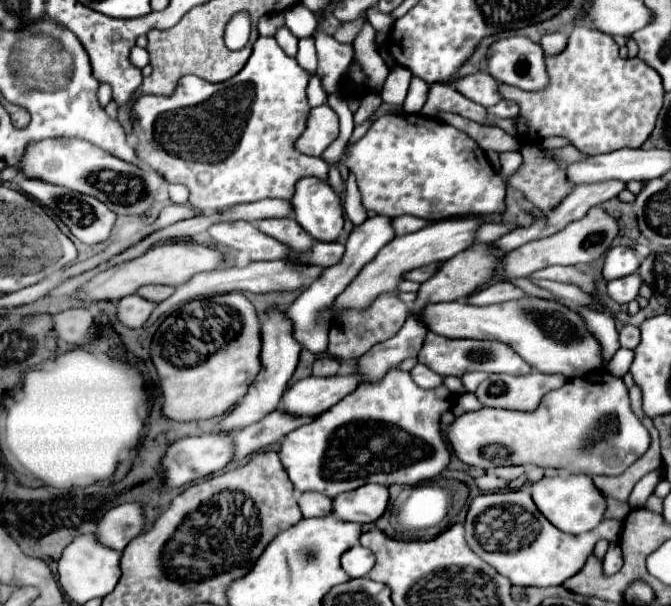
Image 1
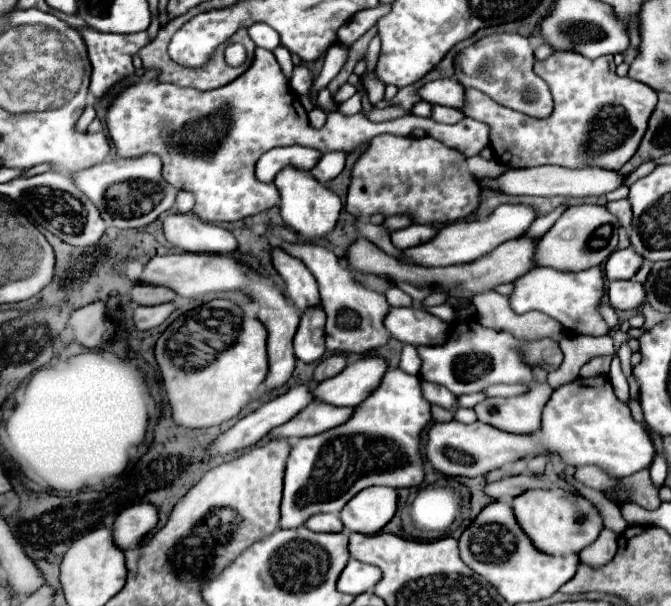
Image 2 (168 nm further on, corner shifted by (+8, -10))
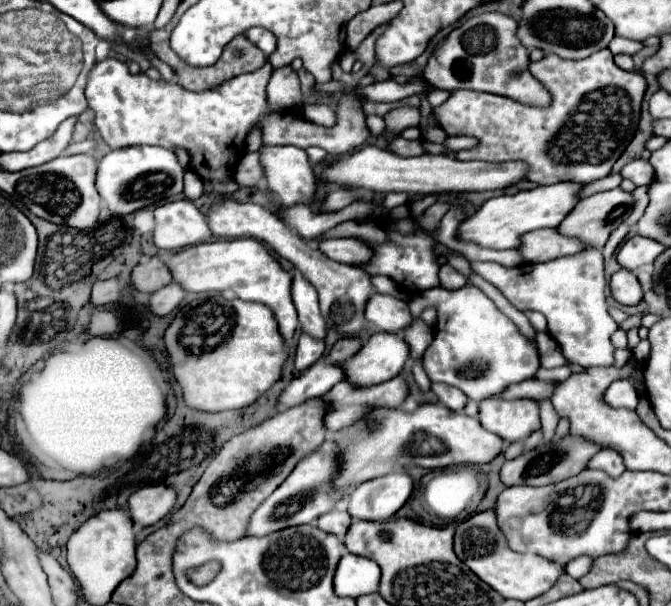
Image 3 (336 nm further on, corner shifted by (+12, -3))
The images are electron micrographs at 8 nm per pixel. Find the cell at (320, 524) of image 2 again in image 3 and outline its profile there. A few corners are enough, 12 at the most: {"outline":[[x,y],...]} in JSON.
{"outline":[[348,511],[318,517],[318,529],[342,539],[352,525]]}

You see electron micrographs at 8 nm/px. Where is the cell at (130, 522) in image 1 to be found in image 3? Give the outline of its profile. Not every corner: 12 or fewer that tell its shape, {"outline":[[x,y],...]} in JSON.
{"outline":[[148,485],[128,499],[140,527],[166,517],[176,503],[170,485]]}

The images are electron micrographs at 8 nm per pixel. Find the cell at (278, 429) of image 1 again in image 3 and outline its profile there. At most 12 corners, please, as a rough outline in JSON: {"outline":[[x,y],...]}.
{"outline":[[402,375],[356,387],[336,383],[326,429],[338,431],[372,407],[400,407],[410,389]]}

